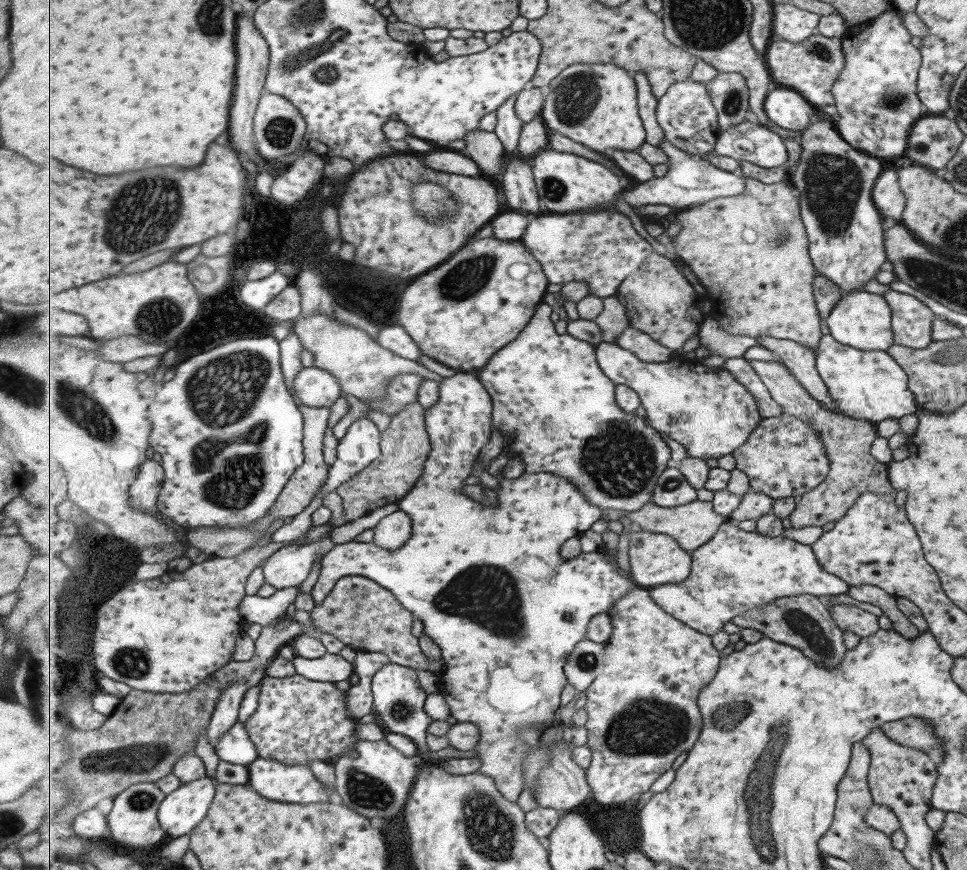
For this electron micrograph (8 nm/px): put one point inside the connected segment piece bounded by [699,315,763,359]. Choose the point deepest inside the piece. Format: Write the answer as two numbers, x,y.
719,342

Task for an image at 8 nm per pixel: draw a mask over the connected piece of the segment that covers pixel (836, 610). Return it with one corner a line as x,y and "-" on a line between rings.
840,603
830,606
829,614
833,616
840,631
848,630
860,638
871,636
879,629
877,617
870,614
869,611
861,610
854,604

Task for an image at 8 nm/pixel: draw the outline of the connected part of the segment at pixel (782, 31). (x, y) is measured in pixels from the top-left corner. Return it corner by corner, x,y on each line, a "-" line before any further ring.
773,3
775,24
772,41
787,40
793,44
807,42
817,30
819,16
793,4

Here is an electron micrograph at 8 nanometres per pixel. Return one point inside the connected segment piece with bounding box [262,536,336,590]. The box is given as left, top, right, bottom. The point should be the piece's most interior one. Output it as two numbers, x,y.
290,566

